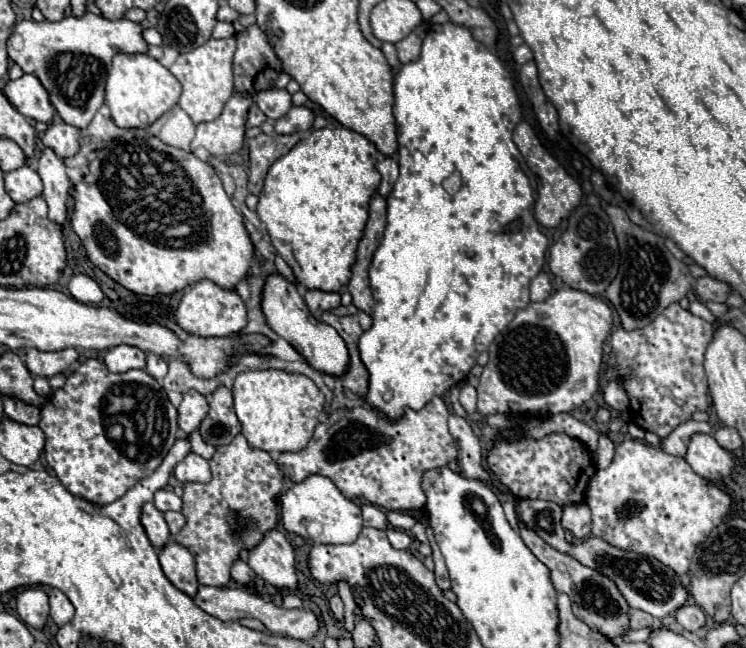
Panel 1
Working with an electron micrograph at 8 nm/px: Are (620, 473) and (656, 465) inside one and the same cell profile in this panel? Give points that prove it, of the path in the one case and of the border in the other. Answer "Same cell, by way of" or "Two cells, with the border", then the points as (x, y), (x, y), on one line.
Same cell, by way of (628, 460)

